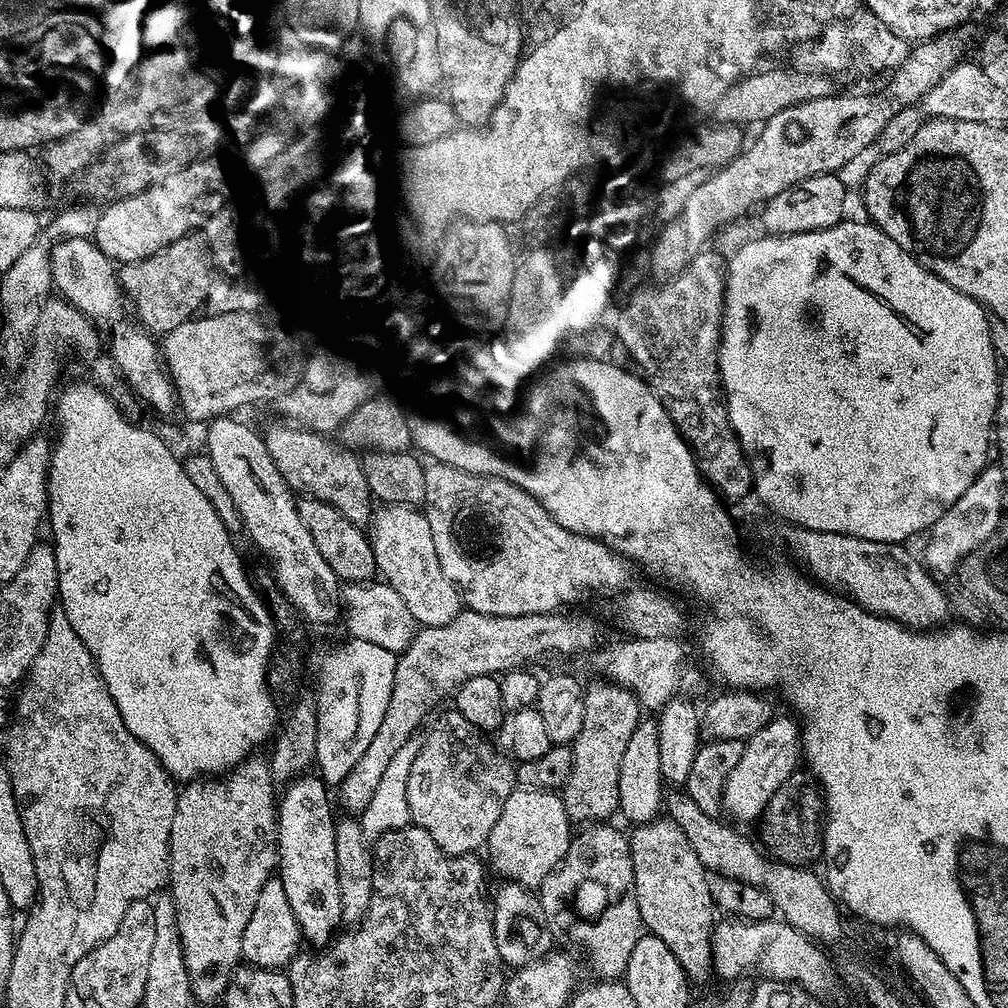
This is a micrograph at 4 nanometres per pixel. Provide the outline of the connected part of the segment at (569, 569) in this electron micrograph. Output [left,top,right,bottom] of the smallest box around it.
[422,463,633,616]

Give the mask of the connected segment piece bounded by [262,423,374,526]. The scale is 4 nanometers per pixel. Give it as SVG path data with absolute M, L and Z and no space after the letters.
M272 424L263 429L262 437L274 466L278 466L278 474L282 474L288 487L301 497L321 500L334 506L334 510L342 510L350 522L367 525L374 515L374 500L361 457L338 444L331 444L327 435L284 424Z

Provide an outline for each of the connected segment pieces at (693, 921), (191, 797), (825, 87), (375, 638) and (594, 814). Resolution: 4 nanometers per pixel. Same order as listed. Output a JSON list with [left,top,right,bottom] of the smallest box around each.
[[628,818,714,981],[170,754,278,1004],[714,68,833,125],[342,582,418,653],[562,678,642,826]]

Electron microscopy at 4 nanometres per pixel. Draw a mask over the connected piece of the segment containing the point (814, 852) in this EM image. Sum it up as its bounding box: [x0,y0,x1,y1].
[758,770,824,865]

